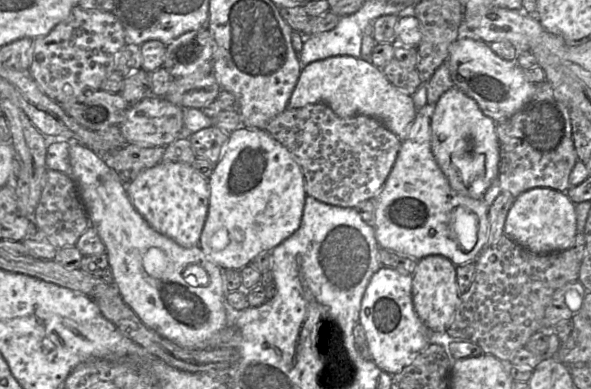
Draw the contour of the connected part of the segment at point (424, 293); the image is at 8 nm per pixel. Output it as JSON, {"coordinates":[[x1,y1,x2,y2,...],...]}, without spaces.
{"coordinates":[[439,255,427,256,418,261,413,274,412,298,415,311,431,332,445,332,459,302,456,266]]}

